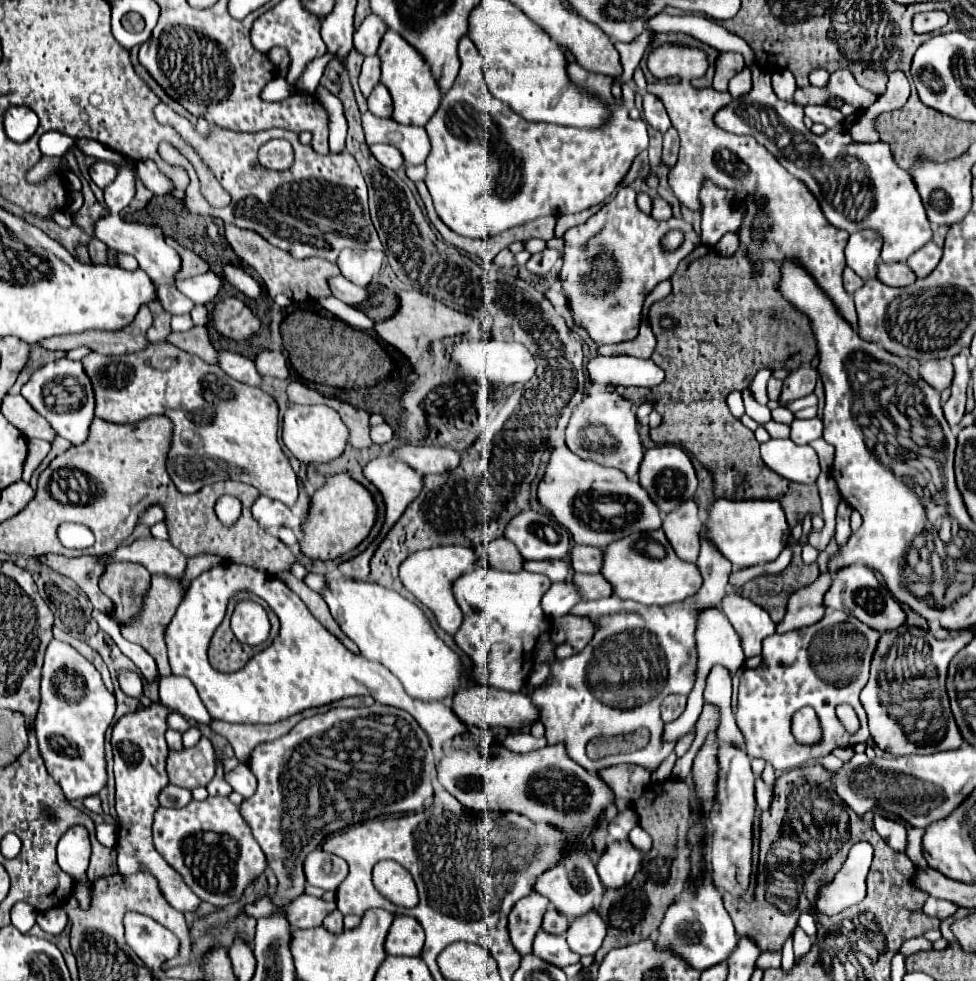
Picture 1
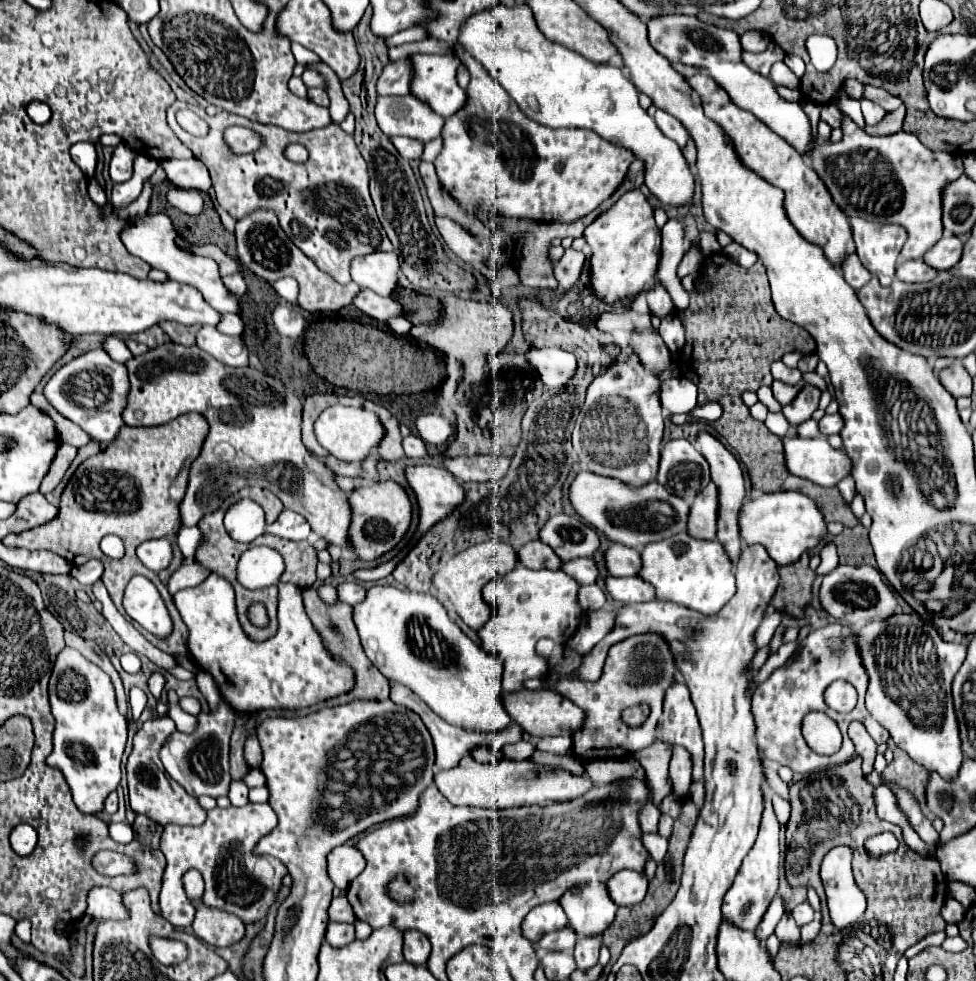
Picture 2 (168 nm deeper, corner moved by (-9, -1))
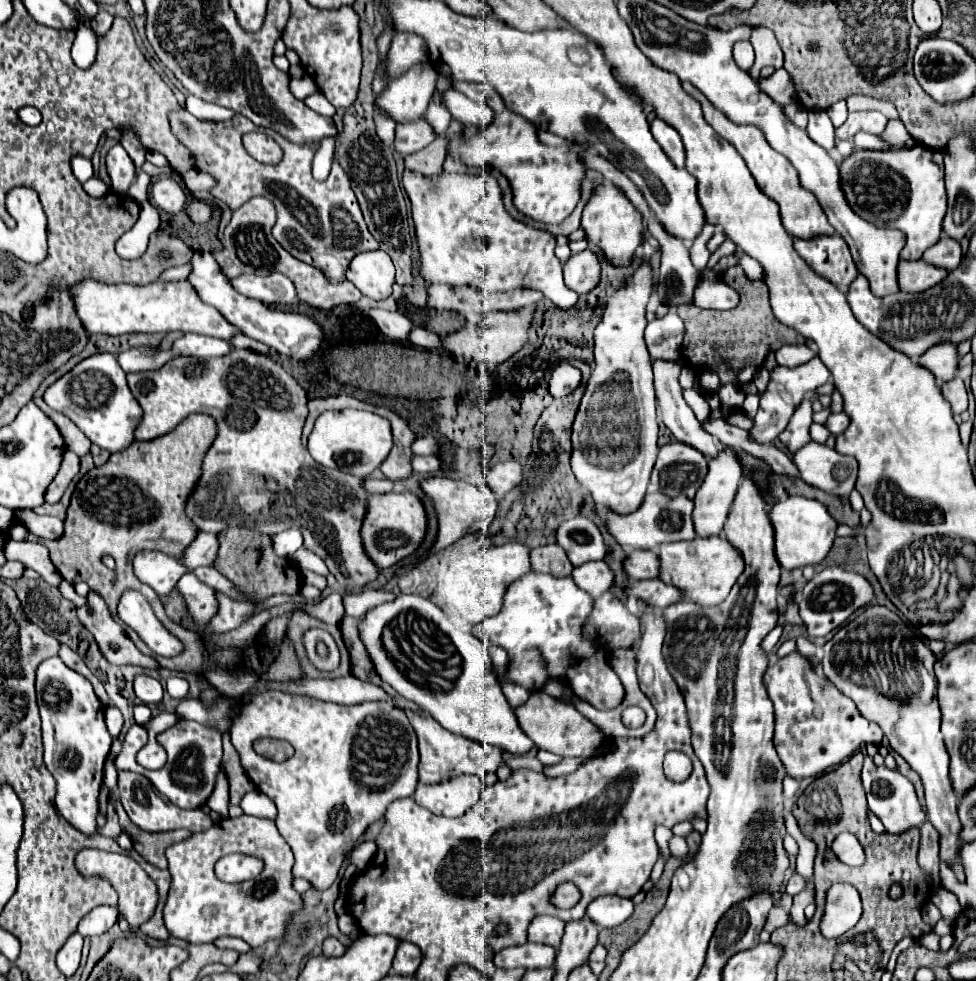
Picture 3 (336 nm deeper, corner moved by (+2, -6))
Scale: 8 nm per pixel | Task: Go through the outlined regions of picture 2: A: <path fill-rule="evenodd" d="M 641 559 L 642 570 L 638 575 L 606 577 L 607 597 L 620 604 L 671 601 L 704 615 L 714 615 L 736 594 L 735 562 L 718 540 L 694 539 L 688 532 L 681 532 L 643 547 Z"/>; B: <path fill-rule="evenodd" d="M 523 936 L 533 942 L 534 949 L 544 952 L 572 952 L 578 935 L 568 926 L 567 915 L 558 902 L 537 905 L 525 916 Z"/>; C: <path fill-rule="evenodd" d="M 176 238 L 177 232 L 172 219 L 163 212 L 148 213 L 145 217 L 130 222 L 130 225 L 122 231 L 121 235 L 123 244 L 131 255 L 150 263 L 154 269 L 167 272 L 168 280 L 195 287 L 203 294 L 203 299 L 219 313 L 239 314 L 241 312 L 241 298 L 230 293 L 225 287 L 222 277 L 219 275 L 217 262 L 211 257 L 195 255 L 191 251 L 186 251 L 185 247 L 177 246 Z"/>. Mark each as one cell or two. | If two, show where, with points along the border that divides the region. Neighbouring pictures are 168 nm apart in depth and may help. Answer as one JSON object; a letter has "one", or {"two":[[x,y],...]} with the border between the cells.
{"A":{"two":[[638,573],[655,589],[656,599]]},"B":{"two":[[568,926],[551,930],[533,942]]},"C":"one"}

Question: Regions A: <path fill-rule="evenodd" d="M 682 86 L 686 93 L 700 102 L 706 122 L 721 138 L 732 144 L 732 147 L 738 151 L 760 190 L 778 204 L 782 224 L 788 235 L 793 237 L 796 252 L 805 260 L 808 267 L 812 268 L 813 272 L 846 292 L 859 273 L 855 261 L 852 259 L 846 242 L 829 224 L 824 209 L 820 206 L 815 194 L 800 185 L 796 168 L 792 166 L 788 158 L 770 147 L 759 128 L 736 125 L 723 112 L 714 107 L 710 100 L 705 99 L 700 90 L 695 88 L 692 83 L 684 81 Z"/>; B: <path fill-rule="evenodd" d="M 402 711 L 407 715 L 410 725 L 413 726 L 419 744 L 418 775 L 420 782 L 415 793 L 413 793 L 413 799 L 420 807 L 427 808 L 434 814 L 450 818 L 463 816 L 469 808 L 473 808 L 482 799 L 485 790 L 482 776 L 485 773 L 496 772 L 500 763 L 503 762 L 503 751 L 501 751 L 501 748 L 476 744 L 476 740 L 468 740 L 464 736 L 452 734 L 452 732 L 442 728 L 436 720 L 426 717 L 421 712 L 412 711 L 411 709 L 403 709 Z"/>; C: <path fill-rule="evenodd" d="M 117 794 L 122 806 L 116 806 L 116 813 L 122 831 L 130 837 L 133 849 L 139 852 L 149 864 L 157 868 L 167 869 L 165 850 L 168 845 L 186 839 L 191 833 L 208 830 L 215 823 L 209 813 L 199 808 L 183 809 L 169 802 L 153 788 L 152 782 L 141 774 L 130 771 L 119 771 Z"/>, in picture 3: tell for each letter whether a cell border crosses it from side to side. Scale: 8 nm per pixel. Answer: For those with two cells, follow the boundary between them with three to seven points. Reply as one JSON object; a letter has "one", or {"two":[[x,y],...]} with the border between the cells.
{"A":{"two":[[836,235],[822,233],[803,239],[793,238]]},"B":{"two":[[481,776],[478,774],[459,774],[444,779],[441,782],[420,782]]},"C":{"two":[[122,805],[129,819],[146,831],[161,832],[185,828],[190,833]]}}

